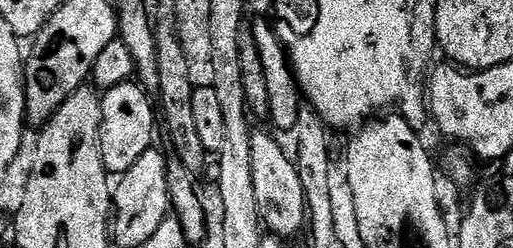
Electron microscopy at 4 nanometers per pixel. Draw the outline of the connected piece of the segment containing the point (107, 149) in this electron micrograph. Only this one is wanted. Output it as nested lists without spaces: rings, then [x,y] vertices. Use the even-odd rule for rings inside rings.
[[[125,82],[107,89],[103,93],[100,105],[102,106],[102,122],[100,123],[100,149],[102,150],[102,162],[104,167],[112,174],[123,174],[130,170],[130,166],[134,166],[134,162],[138,162],[138,158],[142,158],[142,154],[146,154],[146,150],[153,147],[152,127],[156,124],[156,116],[152,113],[153,97],[148,94],[136,82]]]

